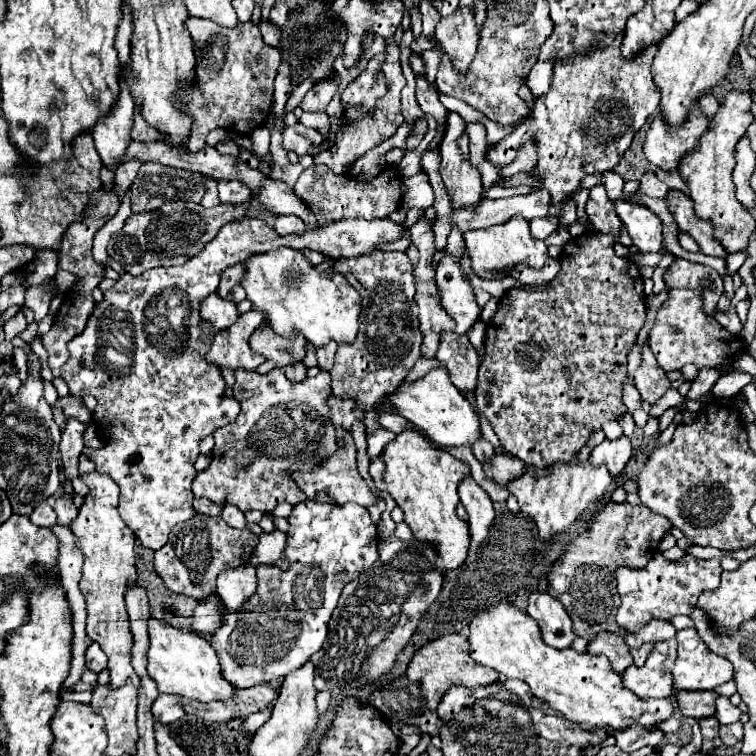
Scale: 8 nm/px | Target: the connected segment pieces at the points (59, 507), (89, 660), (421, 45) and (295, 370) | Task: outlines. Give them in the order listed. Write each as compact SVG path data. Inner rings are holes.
M63 493L57 501L55 501L55 513L57 513L57 523L61 525L71 525L71 521L75 519L77 507L73 505L73 495L71 493Z
M91 643L91 645L87 647L87 651L85 651L85 665L87 665L87 669L91 669L91 671L95 671L95 673L101 673L101 671L107 667L107 657L105 657L105 653L99 649L99 645Z
M421 33L421 35L419 35L419 37L409 45L409 49L415 51L415 53L423 53L423 51L427 51L427 49L441 49L441 45L429 41L429 39Z
M297 363L294 366L286 366L282 369L286 377L290 380L295 382L302 381L305 379L307 368L303 363Z

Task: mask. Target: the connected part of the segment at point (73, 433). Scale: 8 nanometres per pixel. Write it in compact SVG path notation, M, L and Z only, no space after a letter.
M69 417L65 421L65 431L63 431L63 439L59 445L61 451L61 459L63 459L63 469L67 479L75 479L79 477L77 473L77 465L79 465L79 455L83 451L83 429L85 425L75 421L73 417Z

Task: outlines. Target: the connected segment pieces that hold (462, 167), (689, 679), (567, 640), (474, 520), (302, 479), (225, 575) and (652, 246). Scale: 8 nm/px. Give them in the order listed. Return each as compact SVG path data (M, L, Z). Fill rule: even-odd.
M449 111L447 131L441 141L441 177L451 197L451 209L461 209L461 205L477 205L481 199L481 173L479 169L459 153L457 139L467 131L465 121Z
M689 627L677 631L677 659L673 667L673 679L677 689L687 691L703 691L715 689L725 681L733 679L733 665L711 653L707 645L701 641L699 633Z
M531 593L525 613L537 621L541 637L547 645L567 649L575 639L575 633L571 629L571 617L563 609L563 605L559 605L559 601L555 601L549 593Z
M467 475L465 479L459 481L457 487L459 499L463 503L463 507L469 513L469 531L471 531L471 547L469 547L469 557L465 561L465 565L469 561L475 559L475 551L481 545L481 541L487 537L489 525L493 523L495 517L495 509L493 509L493 501L489 499L489 495L473 481L471 475Z
M345 433L345 435L343 435L343 445L341 445L331 457L323 459L317 469L313 469L313 471L309 471L309 473L293 473L291 477L293 477L295 483L307 493L309 499L315 499L315 493L319 493L319 491L325 491L325 493L329 493L331 497L335 497L337 503L349 503L349 501L353 501L353 503L359 503L359 505L363 505L363 507L373 505L373 503L377 503L377 499L371 495L369 487L365 485L363 477L359 475L355 455L357 455L357 449L355 449L353 437L351 437L351 433Z
M241 565L237 569L227 569L217 577L217 591L227 611L241 609L243 601L255 593L257 577L253 565Z
M613 201L613 205L617 217L625 225L633 245L637 245L639 251L655 253L661 249L661 221L647 207L627 201Z

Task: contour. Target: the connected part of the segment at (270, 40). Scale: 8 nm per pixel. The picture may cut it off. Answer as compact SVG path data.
M259 21L259 31L263 33L263 41L267 43L267 45L277 45L279 43L279 39L281 39L281 33L279 33L279 29L275 29L275 25L269 25L269 21Z

